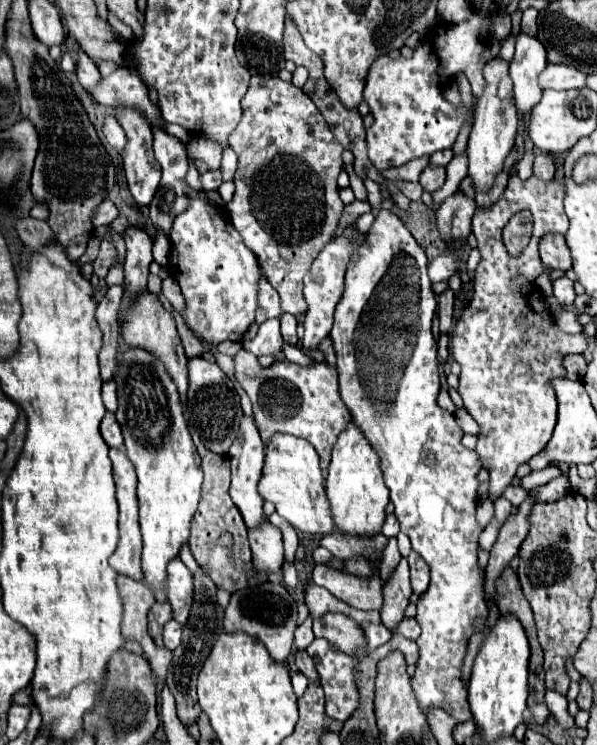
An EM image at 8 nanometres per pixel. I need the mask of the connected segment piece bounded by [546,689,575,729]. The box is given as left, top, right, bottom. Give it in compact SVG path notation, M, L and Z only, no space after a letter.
M546 689L546 705L552 711L552 715L556 717L556 721L565 729L574 727L574 718L568 715L568 701L564 695L560 695L558 691Z

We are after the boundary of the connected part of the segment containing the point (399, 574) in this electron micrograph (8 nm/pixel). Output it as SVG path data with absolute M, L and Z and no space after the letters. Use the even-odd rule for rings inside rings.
M402 559L396 571L392 573L390 581L384 585L384 607L380 609L382 623L390 633L396 633L398 623L404 619L404 611L410 603L410 573L408 573L408 561Z

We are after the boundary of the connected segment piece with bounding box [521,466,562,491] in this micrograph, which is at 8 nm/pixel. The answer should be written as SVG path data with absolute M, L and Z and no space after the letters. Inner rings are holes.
M548 466L543 470L534 470L529 475L521 479L521 486L527 491L541 485L547 484L552 479L562 475L559 468Z

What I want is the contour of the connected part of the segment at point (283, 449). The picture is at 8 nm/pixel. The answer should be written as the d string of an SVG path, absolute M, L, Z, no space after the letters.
M274 435L274 439L266 447L264 471L258 483L258 491L262 491L264 501L272 501L276 505L276 513L292 523L296 529L312 535L338 533L324 491L324 475L320 469L318 453L304 439L292 435Z

